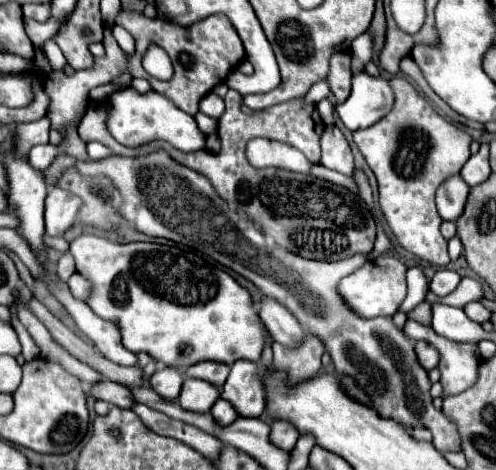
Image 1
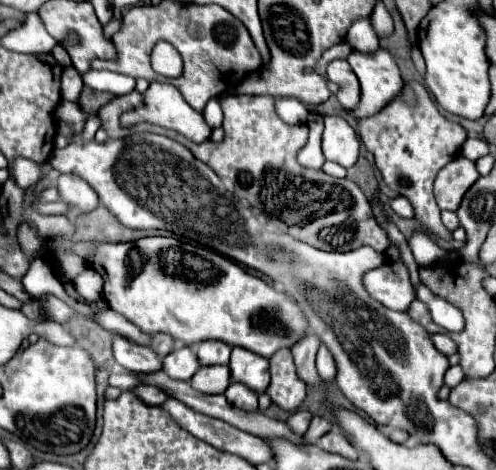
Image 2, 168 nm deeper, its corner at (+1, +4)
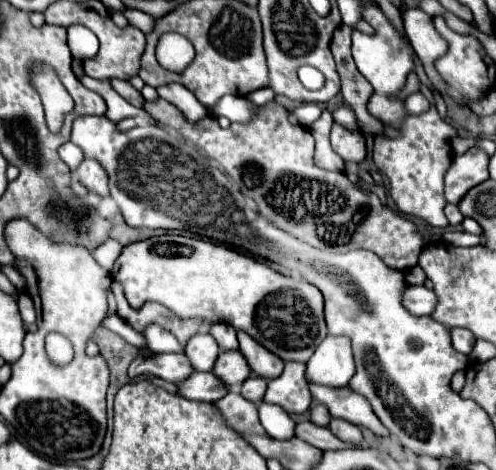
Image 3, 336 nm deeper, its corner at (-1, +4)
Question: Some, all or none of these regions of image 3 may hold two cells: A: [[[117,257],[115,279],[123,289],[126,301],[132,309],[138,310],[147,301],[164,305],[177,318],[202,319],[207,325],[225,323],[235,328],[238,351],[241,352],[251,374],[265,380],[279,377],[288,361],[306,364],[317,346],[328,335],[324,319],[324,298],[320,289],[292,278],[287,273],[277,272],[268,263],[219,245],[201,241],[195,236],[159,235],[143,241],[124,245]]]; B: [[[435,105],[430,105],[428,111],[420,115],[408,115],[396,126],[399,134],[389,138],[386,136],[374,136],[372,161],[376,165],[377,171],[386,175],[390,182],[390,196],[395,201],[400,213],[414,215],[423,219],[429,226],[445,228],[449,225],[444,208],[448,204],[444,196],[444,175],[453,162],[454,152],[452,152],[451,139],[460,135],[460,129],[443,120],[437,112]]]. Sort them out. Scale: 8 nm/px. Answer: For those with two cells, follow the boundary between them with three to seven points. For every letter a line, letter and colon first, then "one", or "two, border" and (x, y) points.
A: two, border (236, 332), (246, 332), (271, 352), (286, 361)
B: one

